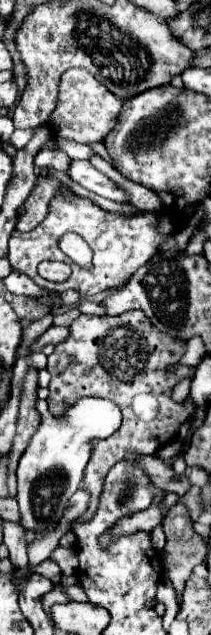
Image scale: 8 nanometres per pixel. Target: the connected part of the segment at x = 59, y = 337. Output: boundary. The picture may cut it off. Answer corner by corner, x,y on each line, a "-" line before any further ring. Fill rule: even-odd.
50,327
50,329
46,329
34,343
32,343
32,347
28,349
28,351
38,351
38,349
42,349
44,345
56,345
56,343
60,343
60,341
64,341
68,337
68,333
66,333
66,327

